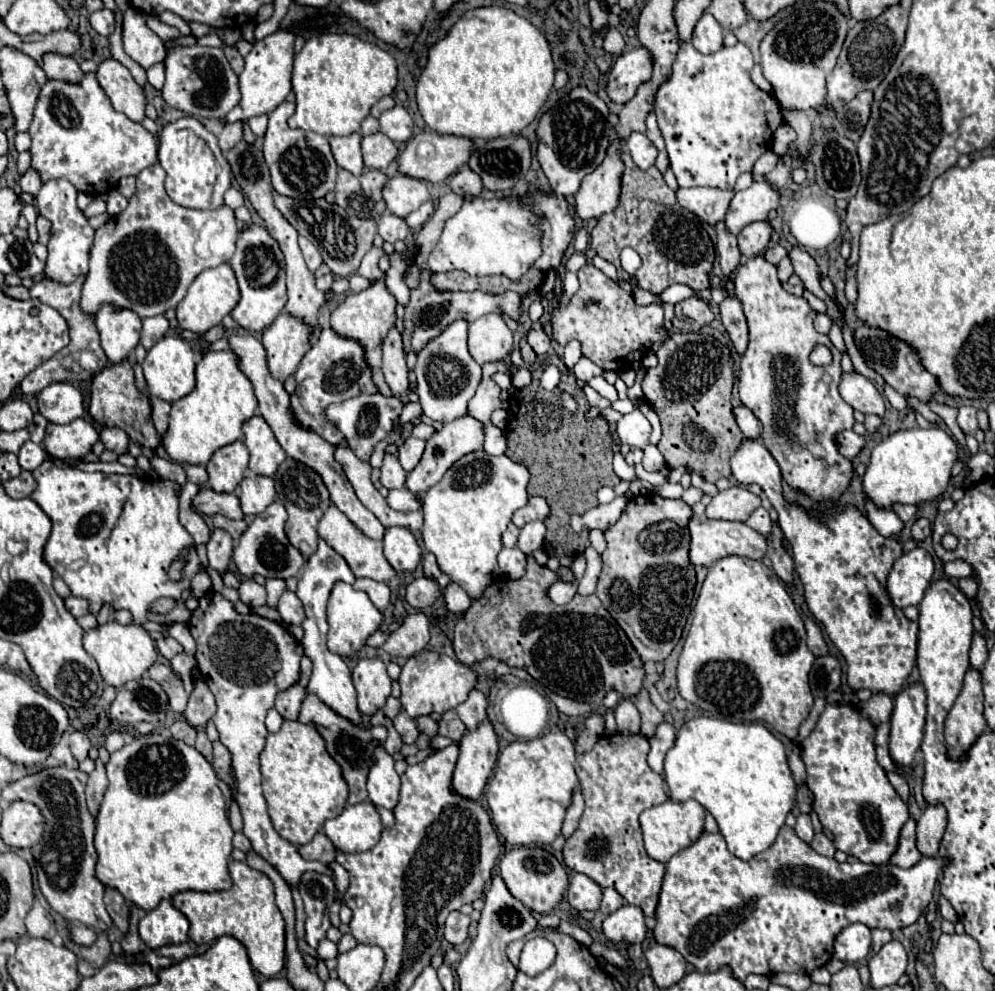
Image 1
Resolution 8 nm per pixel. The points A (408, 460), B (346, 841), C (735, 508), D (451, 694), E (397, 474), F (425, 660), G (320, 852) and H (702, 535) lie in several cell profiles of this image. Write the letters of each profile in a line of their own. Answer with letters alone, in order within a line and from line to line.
A
B
C
D F
E
G
H

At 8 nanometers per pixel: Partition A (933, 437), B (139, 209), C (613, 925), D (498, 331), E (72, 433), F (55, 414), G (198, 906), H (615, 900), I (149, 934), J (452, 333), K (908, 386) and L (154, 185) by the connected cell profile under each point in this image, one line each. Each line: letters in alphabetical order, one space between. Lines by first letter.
A
B L
C
D
E
F
G
H
I
J
K

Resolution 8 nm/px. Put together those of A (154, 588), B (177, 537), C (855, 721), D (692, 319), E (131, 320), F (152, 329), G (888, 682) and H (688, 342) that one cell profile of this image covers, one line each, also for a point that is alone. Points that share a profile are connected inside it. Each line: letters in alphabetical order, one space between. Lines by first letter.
A B
C
D
E
F
G
H

